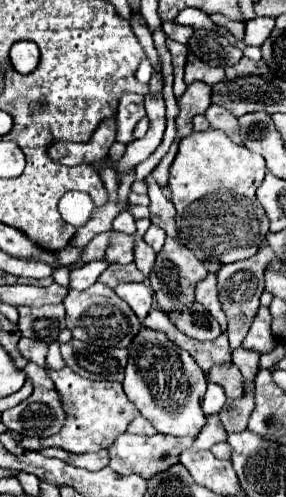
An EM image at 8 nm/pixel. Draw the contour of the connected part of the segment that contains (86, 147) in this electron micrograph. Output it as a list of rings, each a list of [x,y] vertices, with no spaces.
[[[116,117],[104,119],[88,143],[54,143],[48,153],[54,161],[62,165],[80,165],[80,163],[100,163],[106,161],[108,150],[116,140]]]

